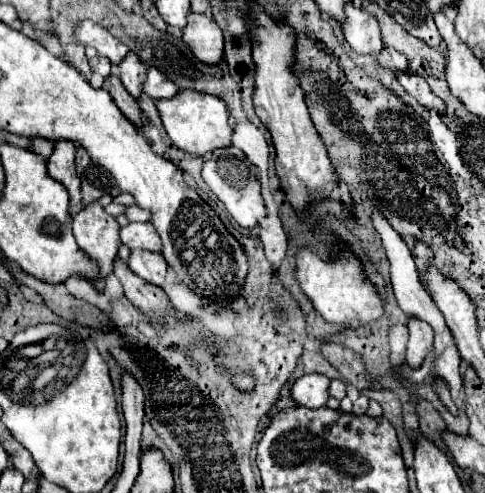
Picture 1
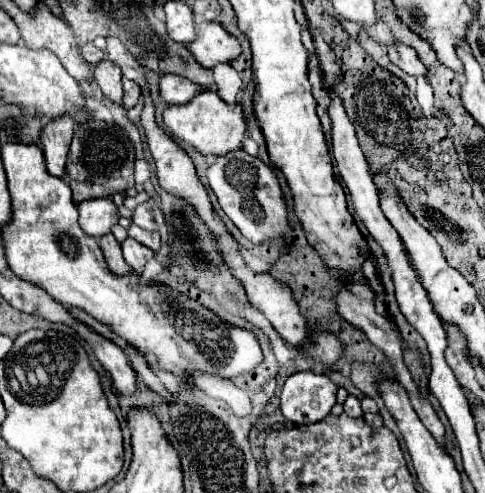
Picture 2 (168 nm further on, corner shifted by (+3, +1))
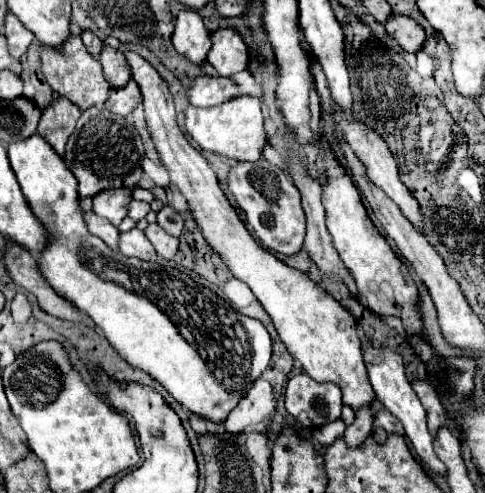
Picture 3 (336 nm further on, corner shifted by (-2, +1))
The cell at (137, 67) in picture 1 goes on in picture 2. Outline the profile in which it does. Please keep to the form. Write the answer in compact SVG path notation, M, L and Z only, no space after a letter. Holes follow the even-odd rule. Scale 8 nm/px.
M122 80L122 84L124 84L124 98L122 98L122 106L126 108L126 110L130 110L132 106L136 106L138 104L138 100L140 100L140 96L142 96L142 92L140 92L140 88L138 88L138 84L134 84L132 80Z

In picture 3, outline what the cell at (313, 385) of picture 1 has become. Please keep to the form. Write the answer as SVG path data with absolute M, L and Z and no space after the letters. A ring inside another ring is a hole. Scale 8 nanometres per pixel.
M307 372L287 382L285 408L305 428L317 428L341 416L341 390L333 382L315 382Z

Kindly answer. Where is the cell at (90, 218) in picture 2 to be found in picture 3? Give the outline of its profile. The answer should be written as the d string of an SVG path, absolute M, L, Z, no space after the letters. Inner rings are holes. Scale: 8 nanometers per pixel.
M109 188L93 196L93 212L101 218L107 218L113 226L119 226L127 216L127 204L131 202L131 190L127 188Z

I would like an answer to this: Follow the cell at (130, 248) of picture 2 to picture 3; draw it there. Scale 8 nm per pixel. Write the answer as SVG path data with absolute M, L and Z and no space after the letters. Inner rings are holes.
M133 228L125 234L121 234L119 252L123 252L125 256L135 256L135 258L145 260L145 262L149 262L155 256L153 244L145 238L145 234L139 228Z

